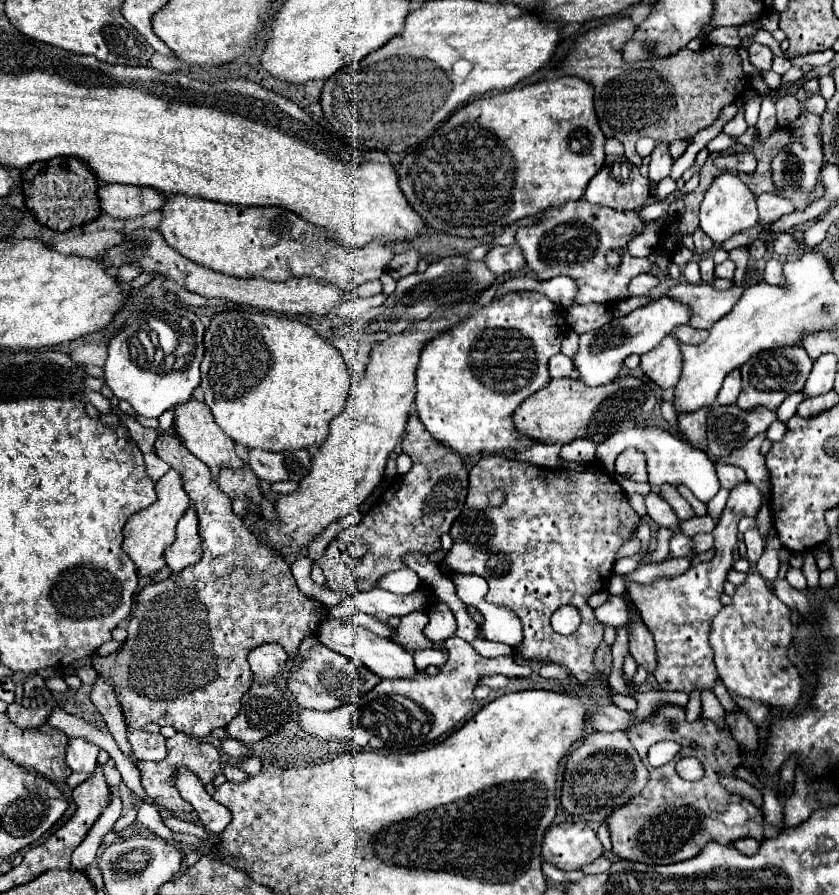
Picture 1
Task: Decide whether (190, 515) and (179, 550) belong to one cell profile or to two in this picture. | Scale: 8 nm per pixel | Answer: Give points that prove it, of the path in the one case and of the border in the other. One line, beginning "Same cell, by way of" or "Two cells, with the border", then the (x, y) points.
Same cell, by way of (182, 533)

